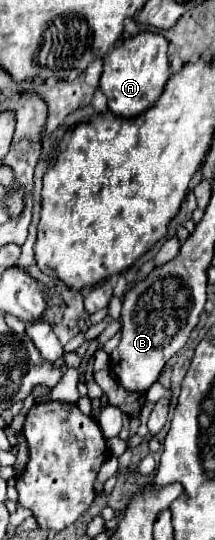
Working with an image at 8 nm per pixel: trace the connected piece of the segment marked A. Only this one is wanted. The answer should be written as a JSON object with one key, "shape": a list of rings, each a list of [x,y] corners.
{"shape":[[[141,32],[119,42],[103,58],[103,76],[99,90],[107,96],[109,110],[117,116],[137,116],[151,108],[163,92],[169,80],[169,56],[167,40],[155,32]]]}

